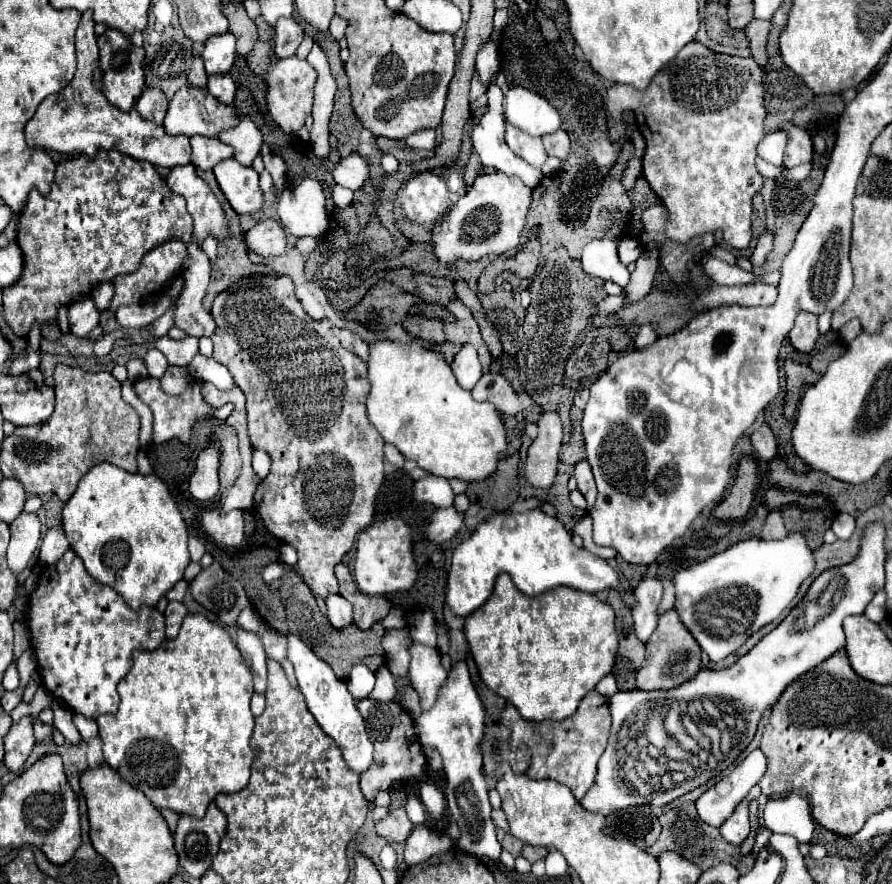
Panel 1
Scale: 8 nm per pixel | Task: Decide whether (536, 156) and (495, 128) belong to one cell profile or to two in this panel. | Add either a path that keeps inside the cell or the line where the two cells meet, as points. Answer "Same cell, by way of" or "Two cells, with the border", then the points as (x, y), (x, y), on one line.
Two cells, with the border (506, 123), (505, 140), (507, 146), (518, 157), (525, 160), (529, 166), (542, 171)

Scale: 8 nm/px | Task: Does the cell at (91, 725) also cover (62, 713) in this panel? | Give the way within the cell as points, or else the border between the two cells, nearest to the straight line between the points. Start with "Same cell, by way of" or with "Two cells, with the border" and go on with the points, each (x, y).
Two cells, with the border (74, 713), (72, 715), (72, 721), (73, 724), (77, 727), (79, 734), (81, 734), (83, 742)

